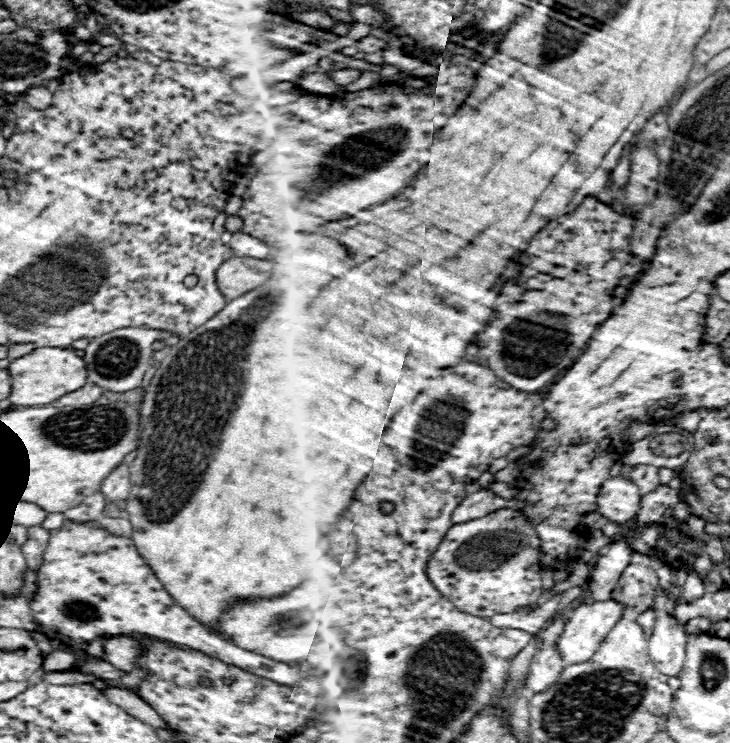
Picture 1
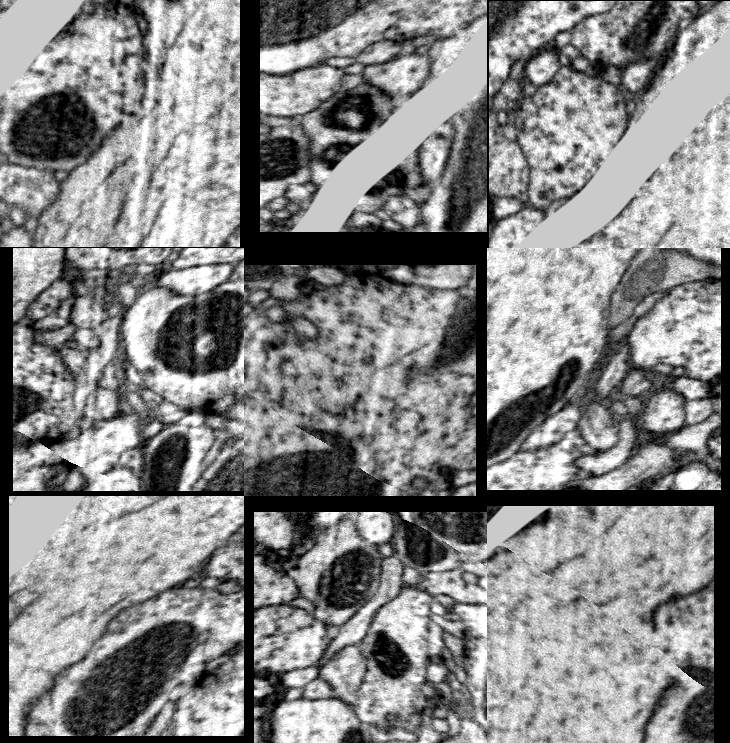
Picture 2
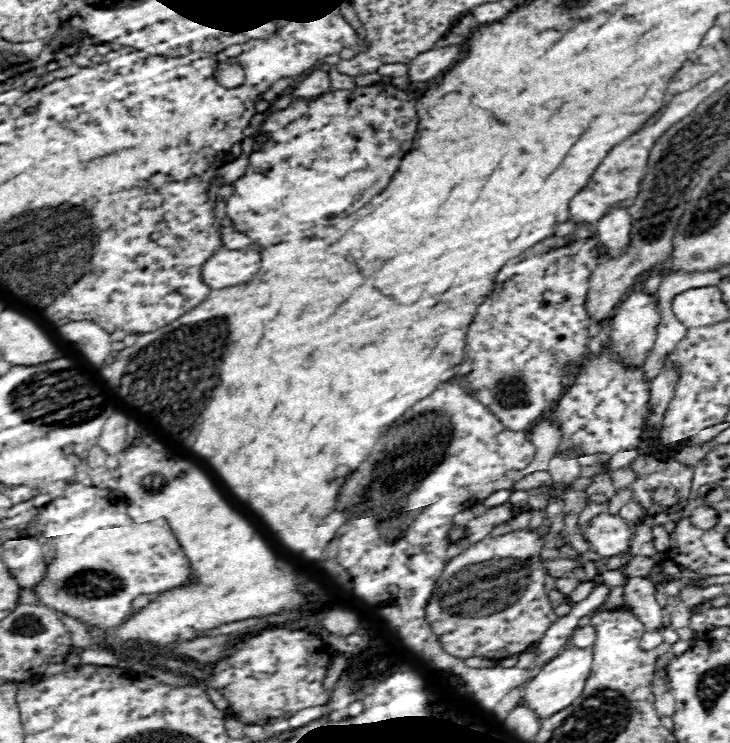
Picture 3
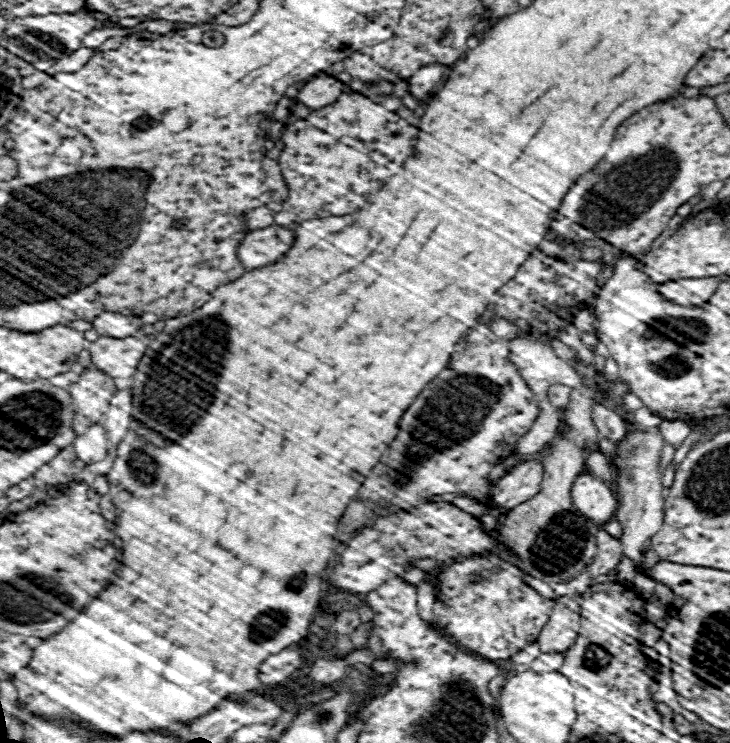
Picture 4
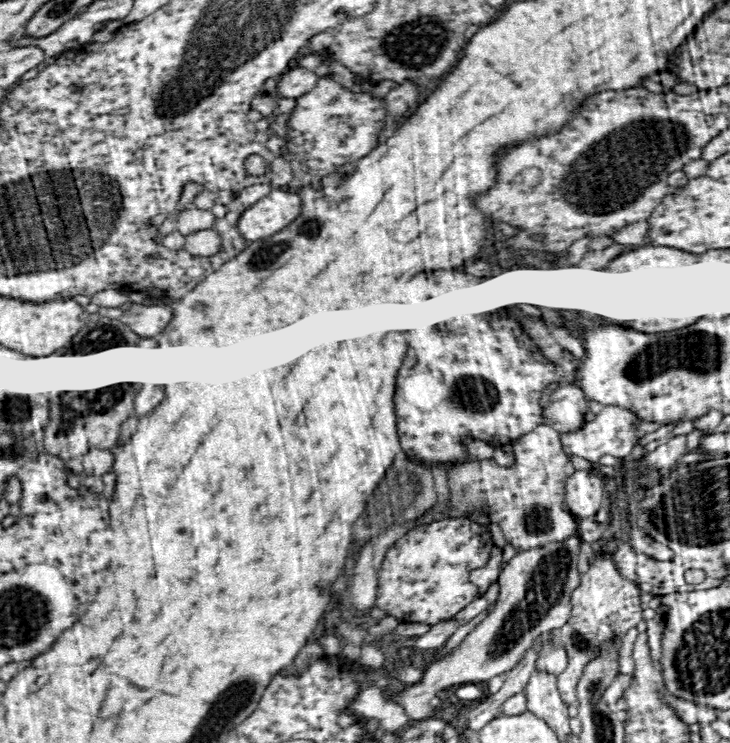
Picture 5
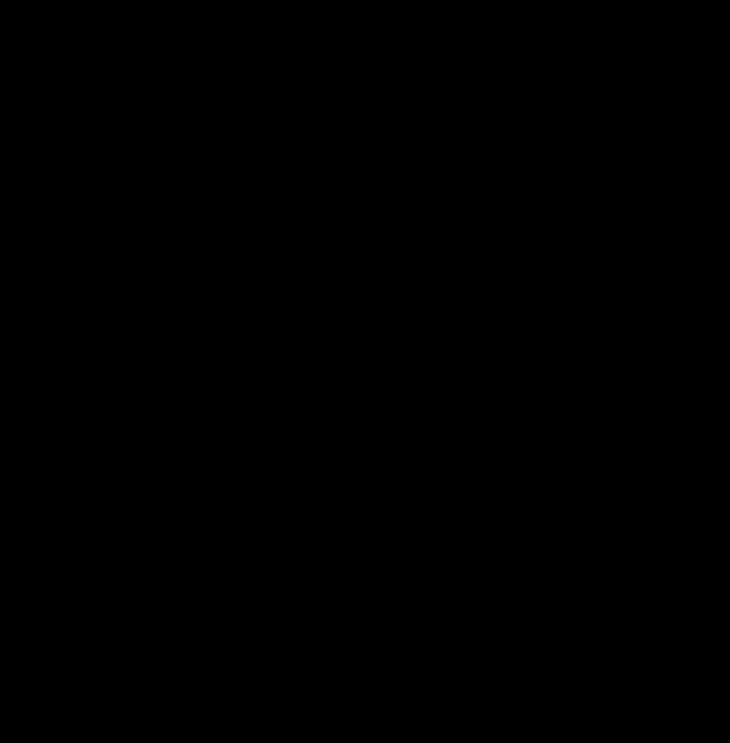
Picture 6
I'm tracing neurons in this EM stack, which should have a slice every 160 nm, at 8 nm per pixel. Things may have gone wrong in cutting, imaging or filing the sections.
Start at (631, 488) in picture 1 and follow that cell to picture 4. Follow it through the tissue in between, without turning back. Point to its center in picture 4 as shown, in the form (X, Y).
(594, 499)

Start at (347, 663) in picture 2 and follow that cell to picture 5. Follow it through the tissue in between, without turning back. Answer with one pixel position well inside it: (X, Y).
(542, 696)

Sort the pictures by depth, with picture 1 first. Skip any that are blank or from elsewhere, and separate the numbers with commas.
1, 3, 4, 2, 5

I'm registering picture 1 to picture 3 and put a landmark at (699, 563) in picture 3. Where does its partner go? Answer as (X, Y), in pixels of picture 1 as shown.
(700, 511)

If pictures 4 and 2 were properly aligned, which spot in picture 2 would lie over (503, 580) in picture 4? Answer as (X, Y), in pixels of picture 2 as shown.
(294, 605)

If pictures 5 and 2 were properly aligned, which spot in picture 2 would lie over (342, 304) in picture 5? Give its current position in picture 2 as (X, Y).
(607, 626)

